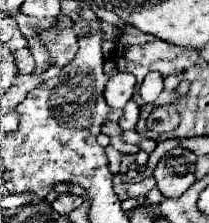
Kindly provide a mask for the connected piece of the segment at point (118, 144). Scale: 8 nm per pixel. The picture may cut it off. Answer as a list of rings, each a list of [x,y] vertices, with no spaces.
[[[112,110],[102,126],[102,132],[110,136],[110,144],[120,152],[120,154],[136,154],[140,148],[138,146],[132,146],[132,144],[126,144],[124,138],[122,138],[122,130],[118,126],[118,120],[122,116],[122,110]]]

